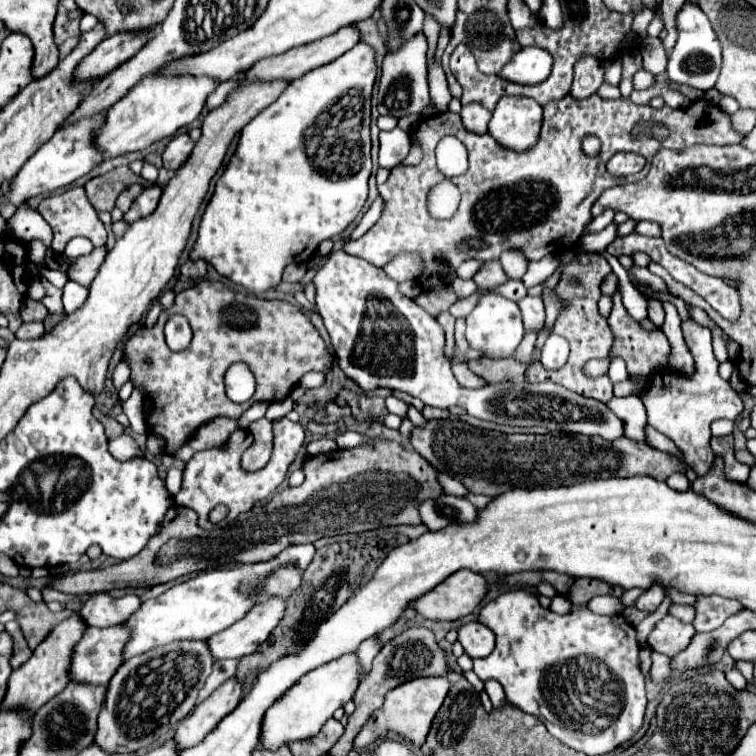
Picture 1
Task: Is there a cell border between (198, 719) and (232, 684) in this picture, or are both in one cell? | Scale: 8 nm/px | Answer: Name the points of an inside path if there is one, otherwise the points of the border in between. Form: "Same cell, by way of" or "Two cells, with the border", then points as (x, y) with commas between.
Same cell, by way of (216, 704)

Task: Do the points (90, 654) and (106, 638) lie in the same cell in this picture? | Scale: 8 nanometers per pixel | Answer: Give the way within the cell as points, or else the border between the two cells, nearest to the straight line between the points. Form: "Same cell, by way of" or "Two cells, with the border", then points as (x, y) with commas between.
Same cell, by way of (104, 652)

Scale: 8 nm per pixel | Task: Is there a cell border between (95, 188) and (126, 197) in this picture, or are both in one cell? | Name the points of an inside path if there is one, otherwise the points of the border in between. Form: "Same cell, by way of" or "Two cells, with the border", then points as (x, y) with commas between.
Two cells, with the border (115, 207), (115, 202), (124, 189), (127, 189), (134, 183), (139, 183), (143, 187)

